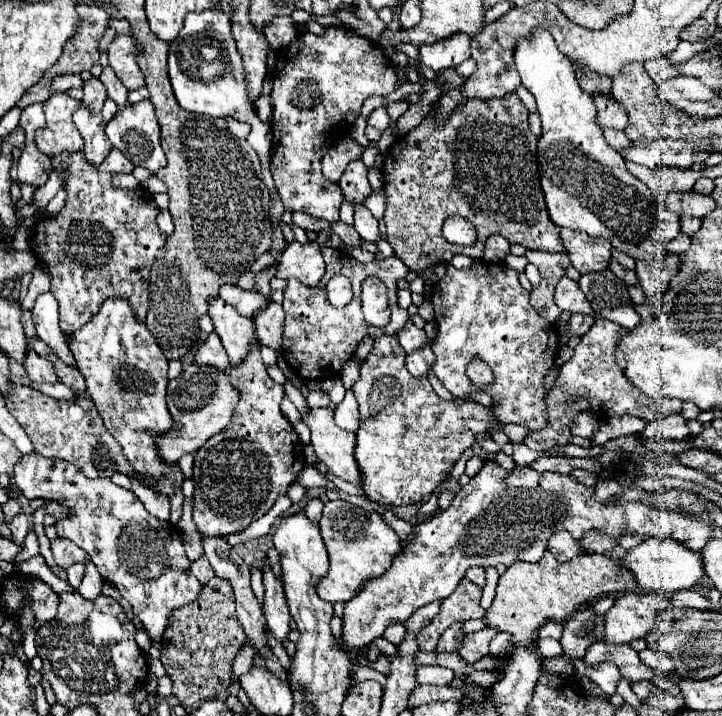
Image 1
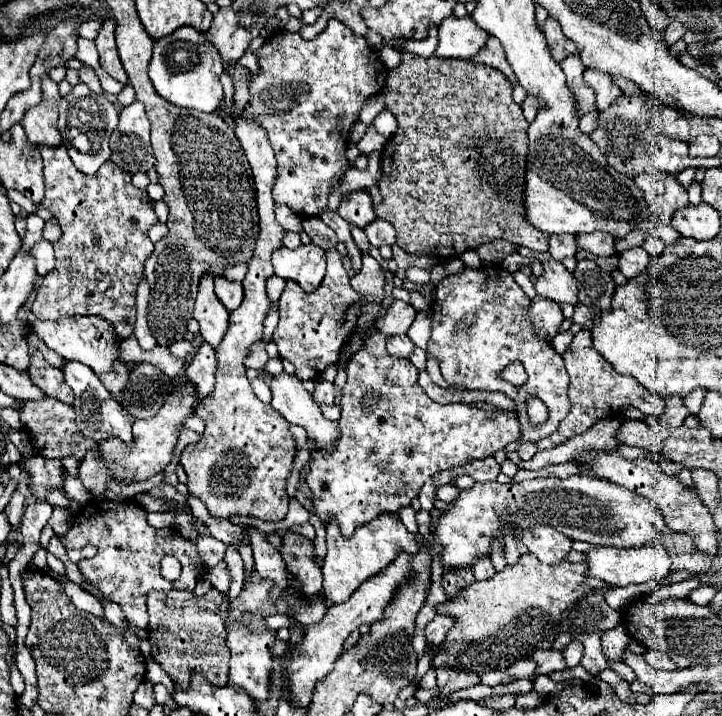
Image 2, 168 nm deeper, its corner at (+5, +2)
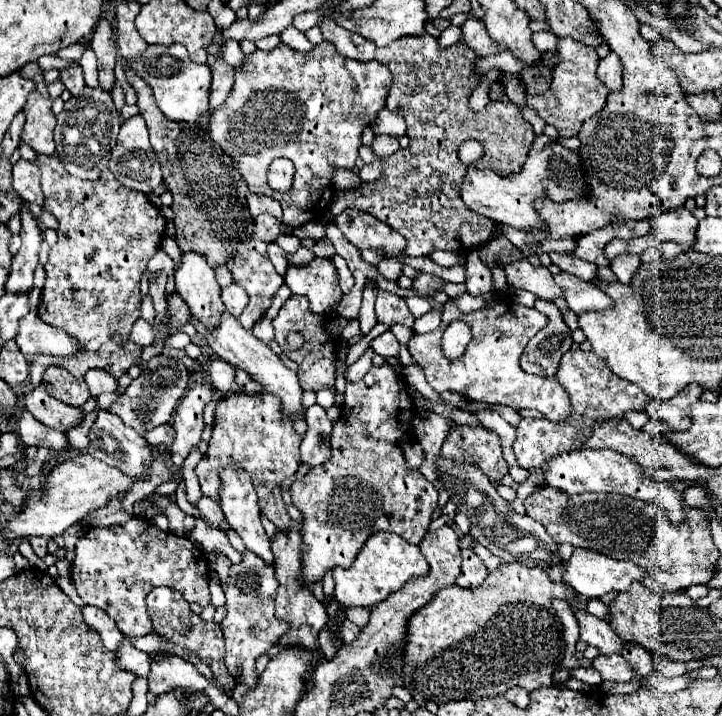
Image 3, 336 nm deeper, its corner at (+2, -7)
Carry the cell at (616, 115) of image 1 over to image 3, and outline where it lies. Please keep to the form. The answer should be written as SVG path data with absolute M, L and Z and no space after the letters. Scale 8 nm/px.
M609 53L605 59L599 61L597 79L609 89L609 93L617 93L623 89L621 83L621 61L615 53Z

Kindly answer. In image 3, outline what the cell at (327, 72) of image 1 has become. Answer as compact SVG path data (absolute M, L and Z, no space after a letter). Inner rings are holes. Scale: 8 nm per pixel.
M329 41L319 43L311 53L299 53L285 43L271 51L255 51L245 57L245 65L235 69L235 85L223 105L209 115L209 133L225 153L229 153L241 169L251 193L269 195L283 207L283 221L289 227L299 227L309 221L323 221L329 203L333 201L333 173L337 169L353 169L361 131L373 123L375 115L385 107L385 97L391 85L391 73L379 61L357 61L337 53ZM275 157L291 159L295 165L293 185L287 191L275 191L267 185L265 169Z

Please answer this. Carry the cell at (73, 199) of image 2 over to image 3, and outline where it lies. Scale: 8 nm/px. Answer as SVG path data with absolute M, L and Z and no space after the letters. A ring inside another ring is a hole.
M57 153L37 155L37 165L41 169L41 189L45 195L43 209L53 213L59 221L59 229L57 229L59 241L55 247L51 247L49 261L45 263L47 283L43 287L41 303L37 311L45 323L57 325L65 329L67 333L71 333L73 337L77 337L81 341L81 351L77 353L77 357L69 361L35 361L33 359L31 383L39 383L39 375L49 365L65 367L75 377L83 377L87 369L101 367L111 371L115 379L119 379L141 357L141 347L129 341L129 333L135 319L141 317L141 293L139 293L141 273L145 271L147 261L155 255L157 247L161 245L165 237L167 221L145 193L137 193L135 189L121 185L109 169L105 169L97 181L81 181L67 173ZM115 335L121 335L123 343L117 343L113 339Z

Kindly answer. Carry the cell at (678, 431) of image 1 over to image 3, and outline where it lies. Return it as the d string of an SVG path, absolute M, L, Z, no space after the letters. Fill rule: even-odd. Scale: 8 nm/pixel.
M691 383L685 389L669 399L669 401L657 401L651 399L647 403L645 411L649 415L649 419L655 421L663 421L669 429L677 429L677 431L685 431L691 425L691 403L695 403L700 399L703 388L697 383ZM693 391L697 391L697 397Z

